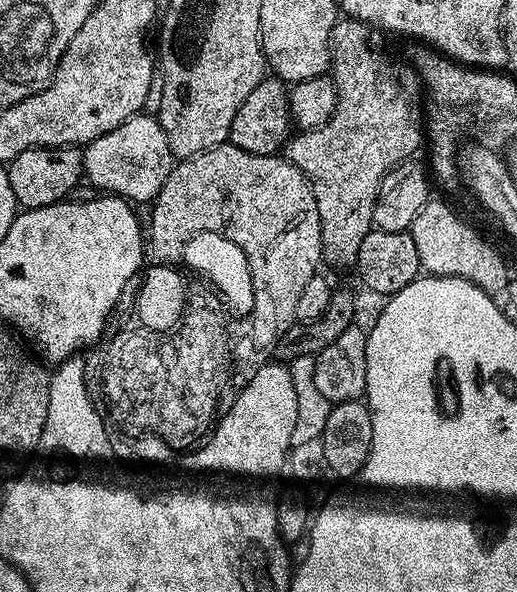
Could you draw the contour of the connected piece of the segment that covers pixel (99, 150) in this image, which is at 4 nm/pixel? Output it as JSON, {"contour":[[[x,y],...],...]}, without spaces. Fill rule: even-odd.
{"contour":[[[145,113],[119,124],[119,128],[99,136],[83,150],[83,174],[87,182],[106,195],[123,198],[133,204],[152,203],[174,165],[175,159],[164,128],[156,117]]]}

